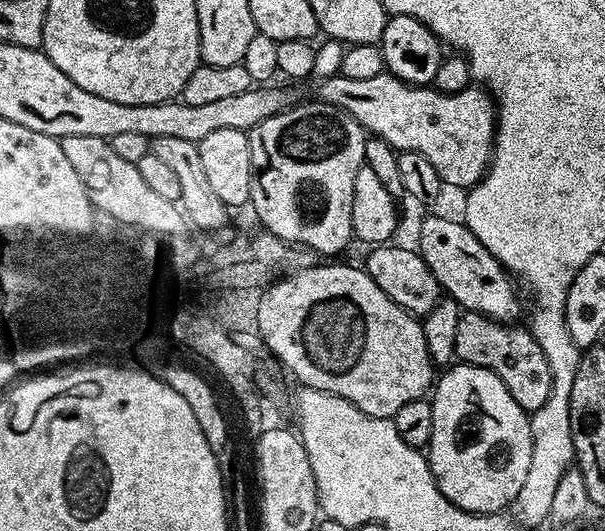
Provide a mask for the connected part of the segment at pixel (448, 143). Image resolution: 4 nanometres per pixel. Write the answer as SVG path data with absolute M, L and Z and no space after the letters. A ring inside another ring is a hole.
M384 74L377 78L345 78L325 76L318 81L314 95L324 104L331 104L343 112L348 112L363 131L376 140L384 140L396 152L416 152L429 158L433 170L437 170L444 185L470 190L483 179L491 162L495 143L495 105L490 92L479 86L469 86L455 94L438 92L434 86L406 84L396 76Z

